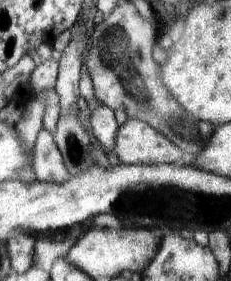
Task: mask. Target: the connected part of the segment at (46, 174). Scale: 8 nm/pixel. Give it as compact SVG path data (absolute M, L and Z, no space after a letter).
M42 129L36 137L32 154L32 168L36 180L46 183L64 183L70 176L63 162L62 151L56 146L55 138L50 131Z

